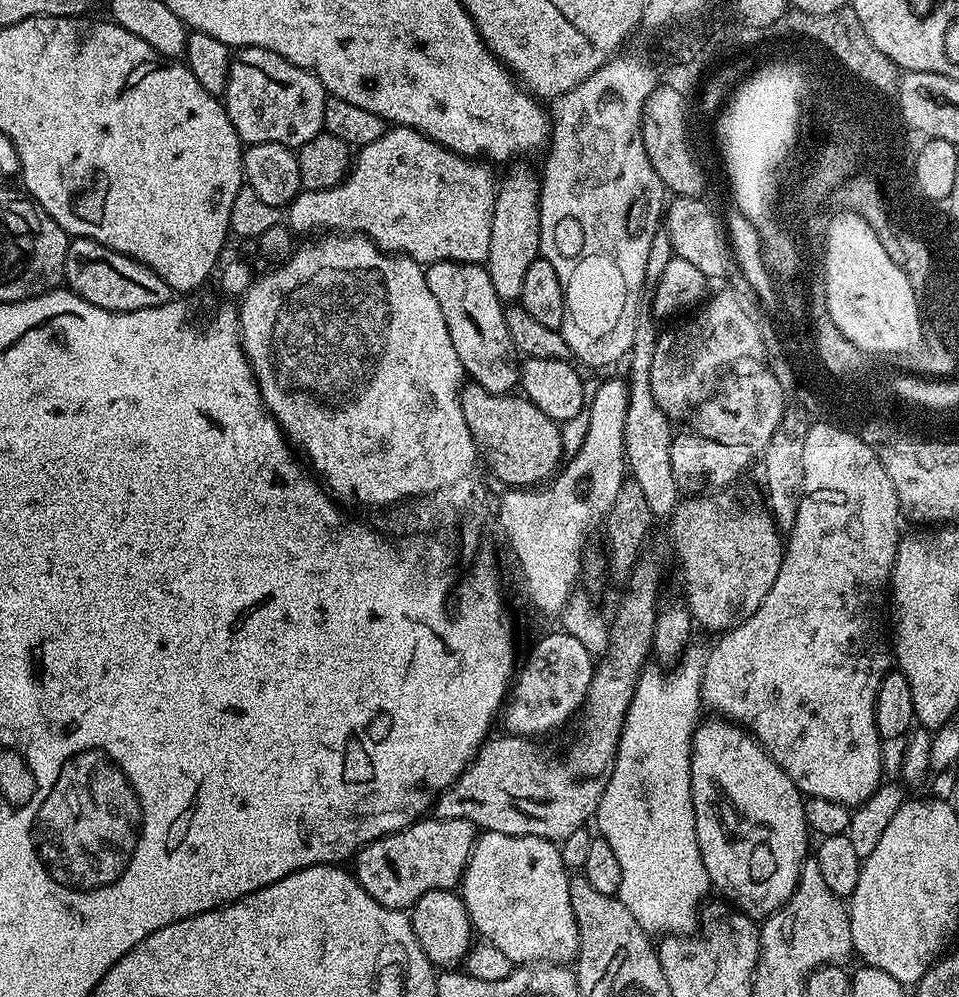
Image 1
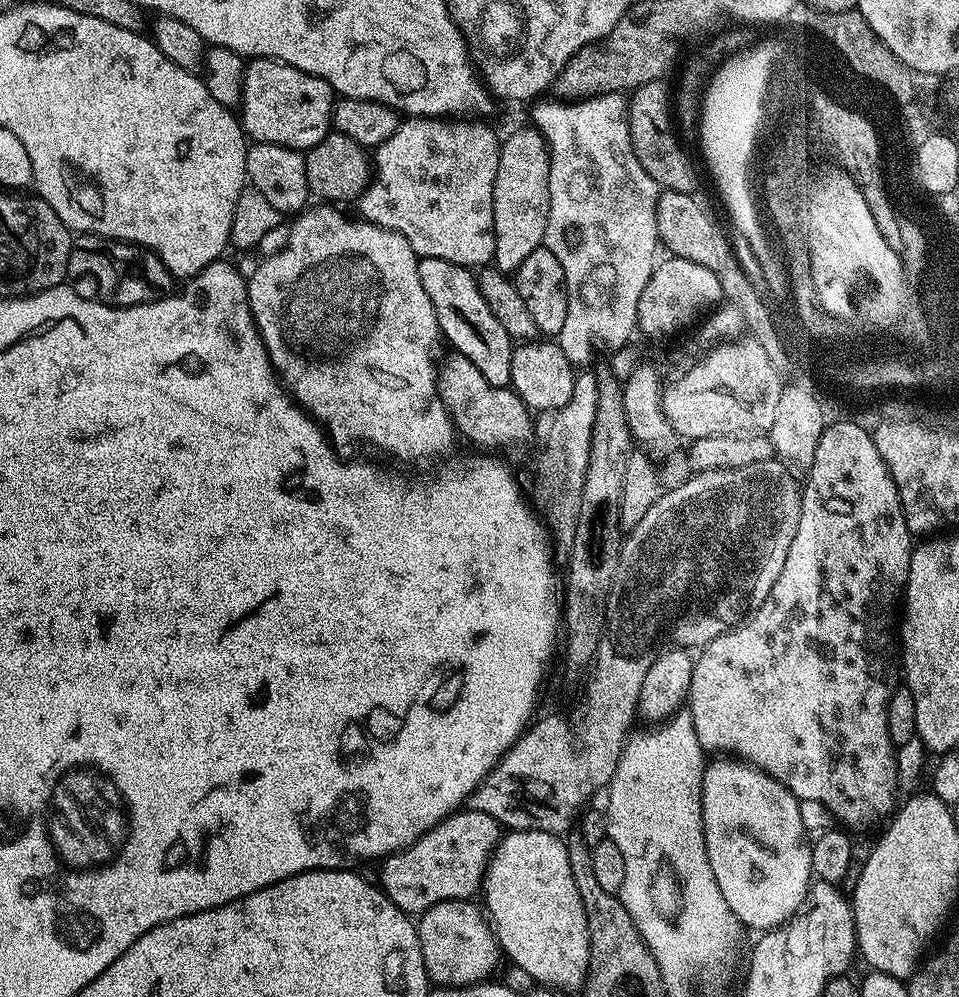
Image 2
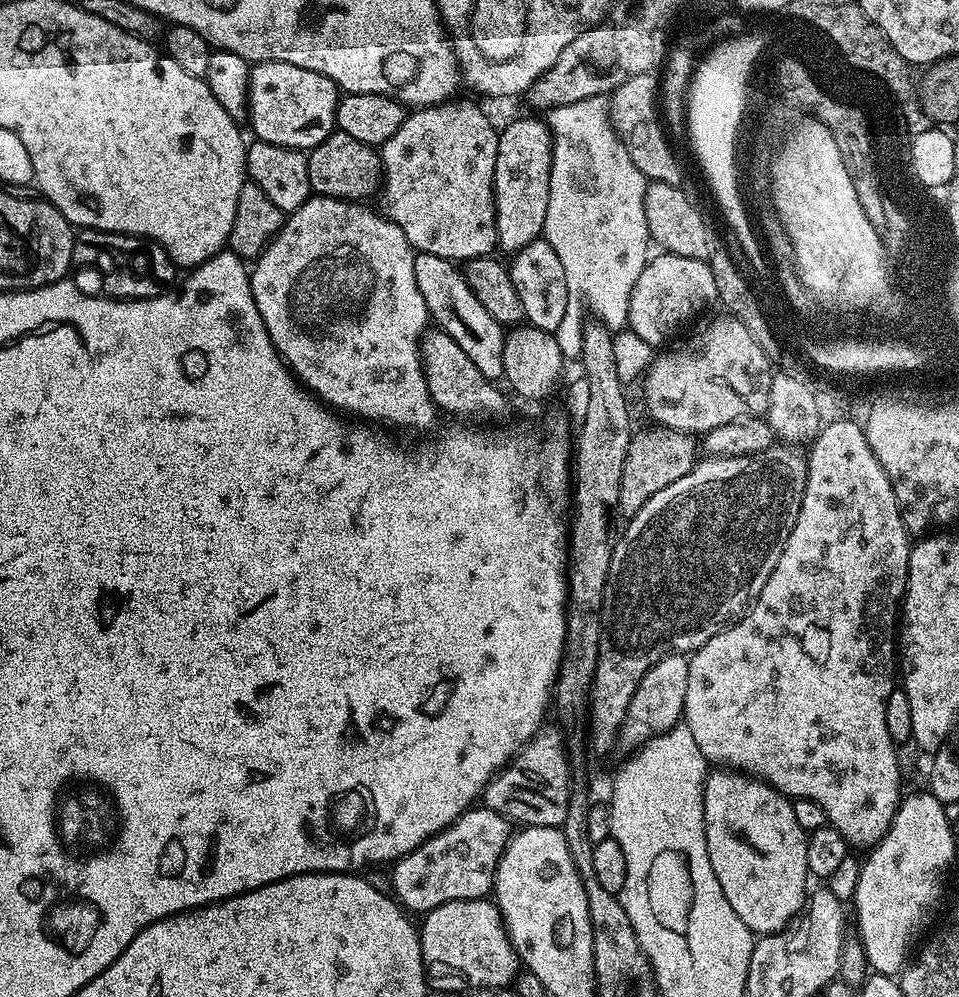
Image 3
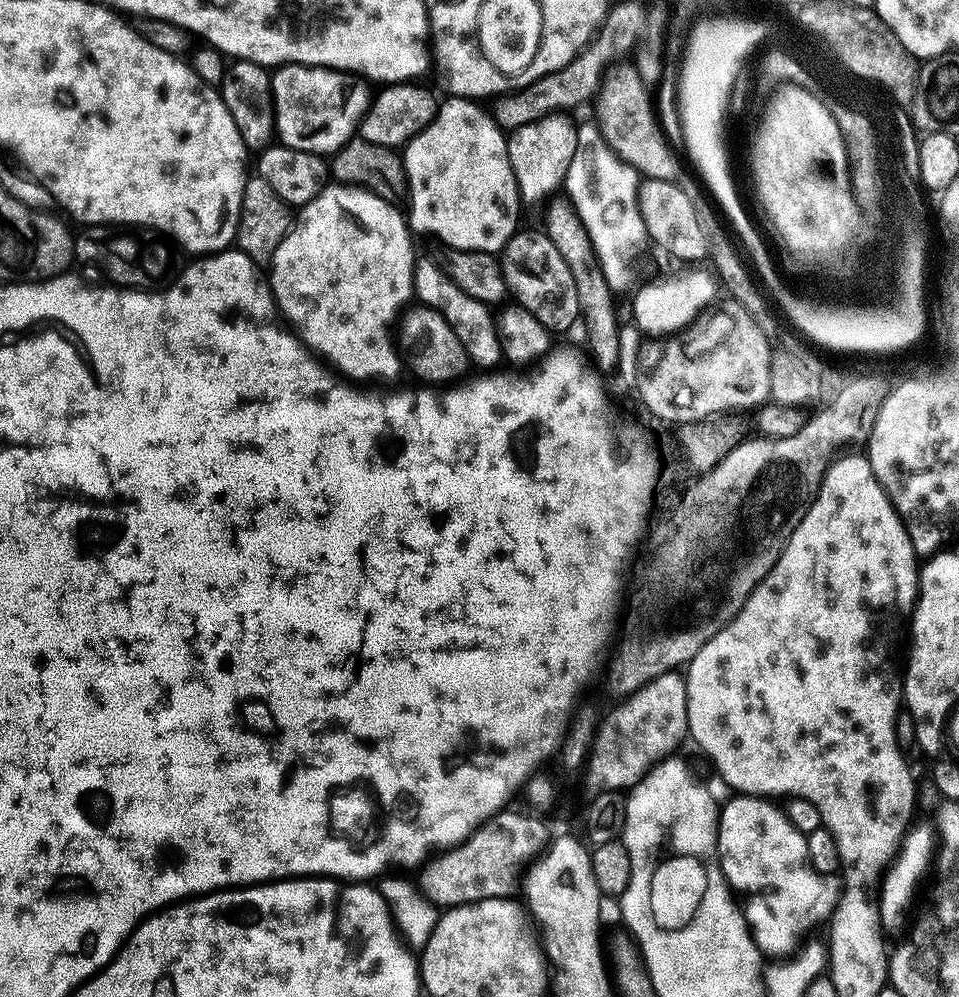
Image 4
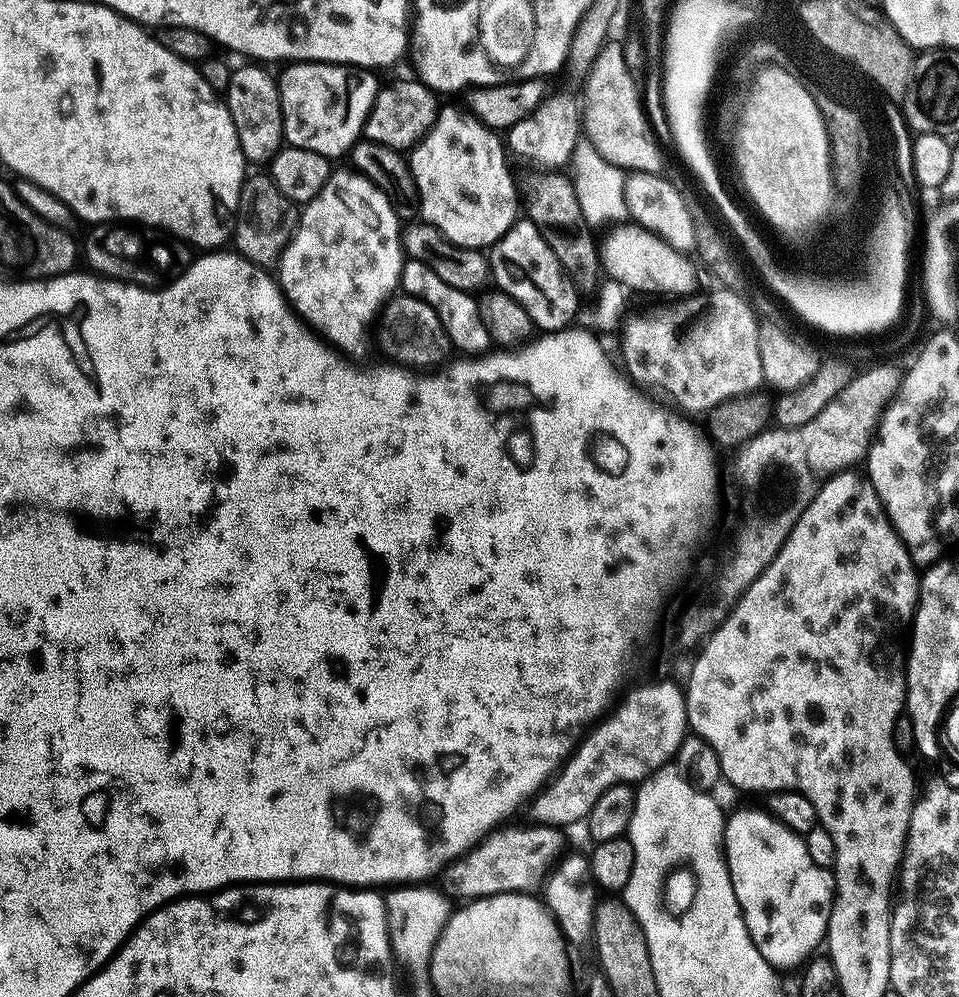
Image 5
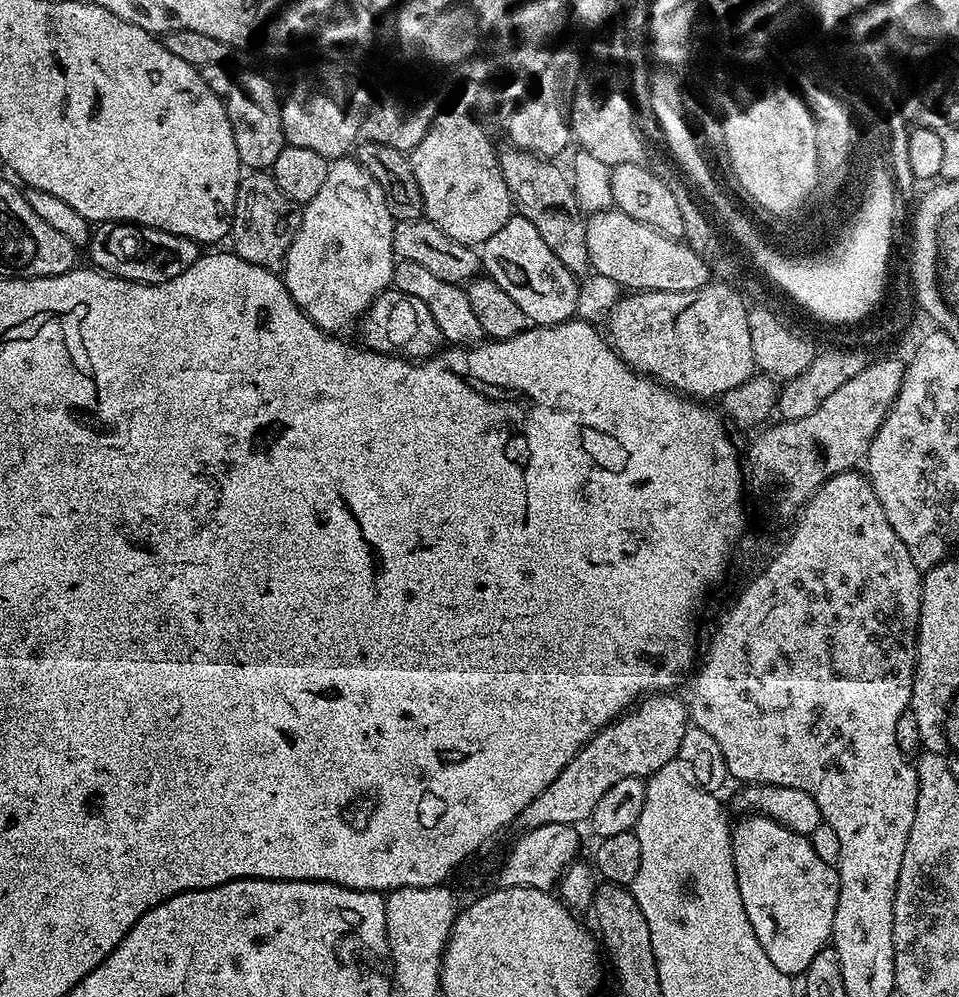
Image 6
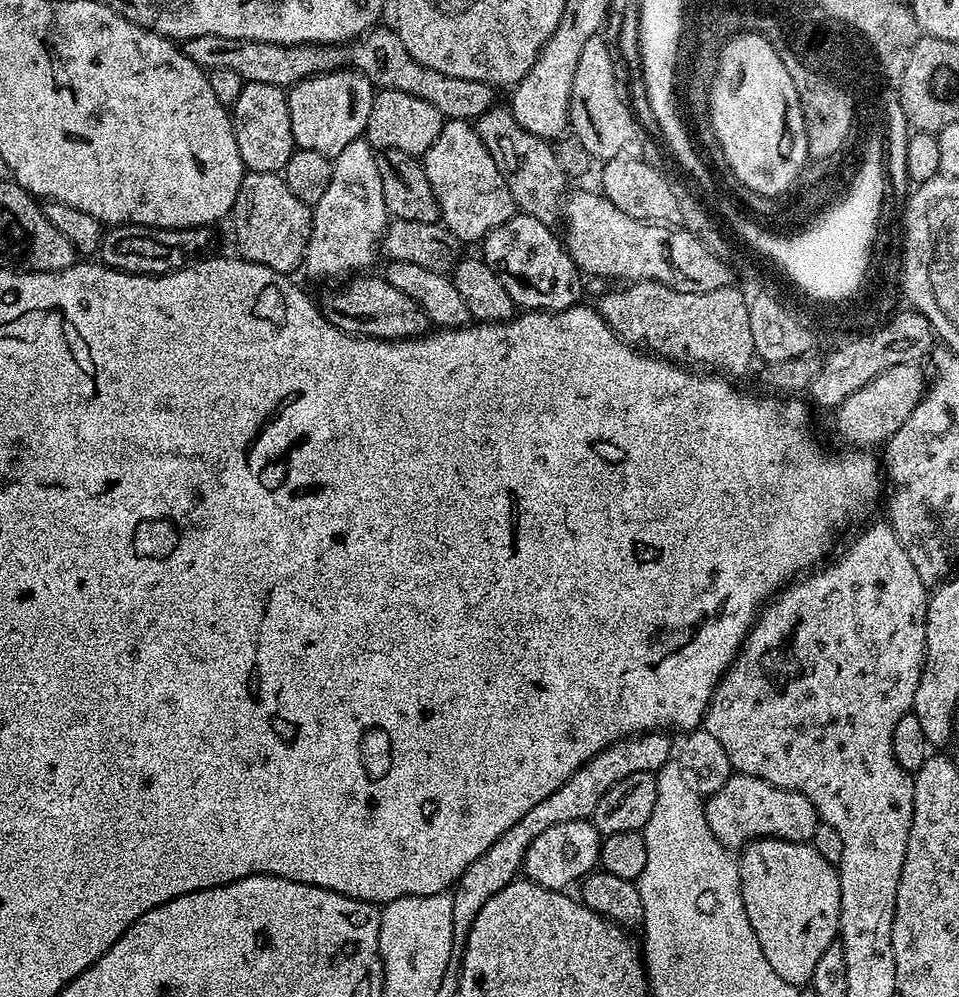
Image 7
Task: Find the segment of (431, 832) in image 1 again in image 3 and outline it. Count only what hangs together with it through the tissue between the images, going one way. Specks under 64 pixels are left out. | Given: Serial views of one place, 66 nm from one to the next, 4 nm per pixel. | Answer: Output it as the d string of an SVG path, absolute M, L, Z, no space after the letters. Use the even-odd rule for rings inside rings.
M473 806L413 852L391 865L395 899L411 913L427 914L455 900L482 900L493 891L496 868L510 839L510 822L494 810Z

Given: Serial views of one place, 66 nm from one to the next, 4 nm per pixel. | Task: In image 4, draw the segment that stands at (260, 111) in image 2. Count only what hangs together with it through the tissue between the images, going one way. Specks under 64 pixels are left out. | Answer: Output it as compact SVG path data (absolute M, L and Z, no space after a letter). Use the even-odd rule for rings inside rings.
M282 64L271 73L270 85L275 135L279 143L303 152L337 152L343 144L353 139L370 103L369 85L347 72L337 72L335 68Z

